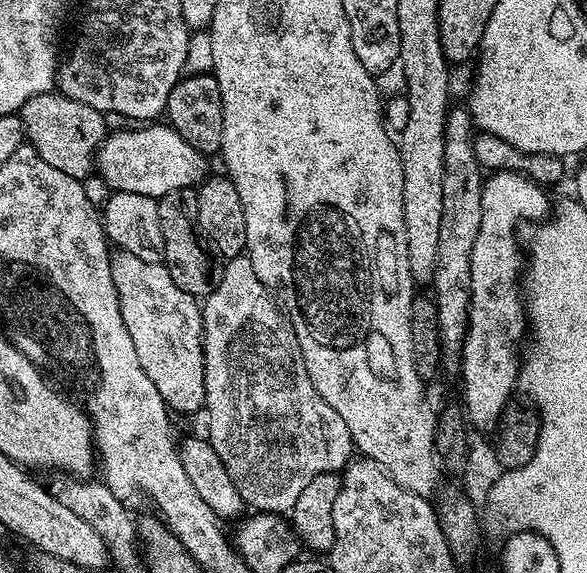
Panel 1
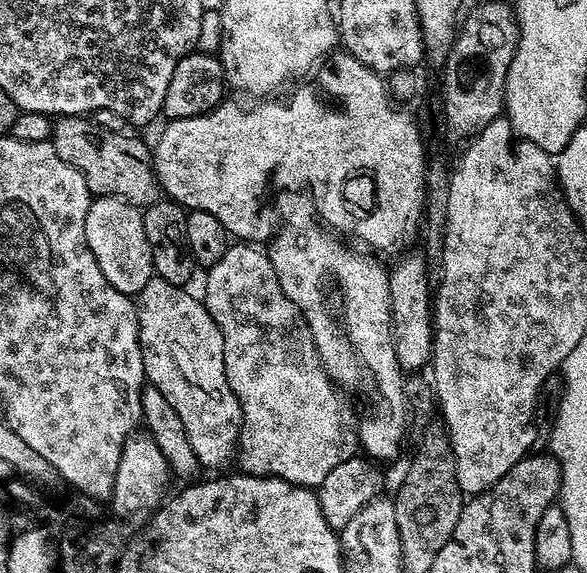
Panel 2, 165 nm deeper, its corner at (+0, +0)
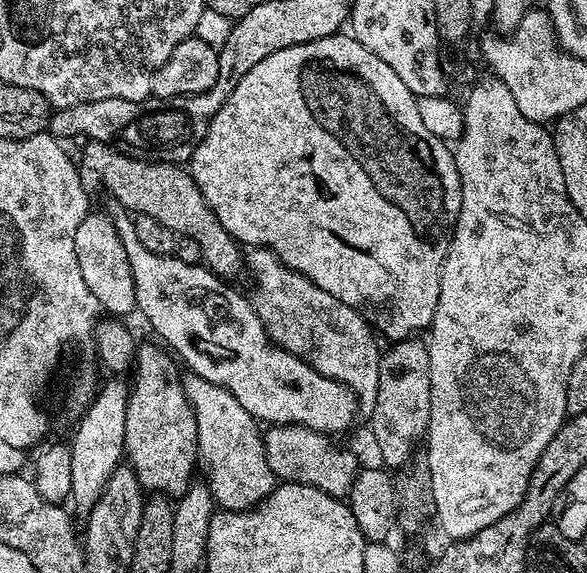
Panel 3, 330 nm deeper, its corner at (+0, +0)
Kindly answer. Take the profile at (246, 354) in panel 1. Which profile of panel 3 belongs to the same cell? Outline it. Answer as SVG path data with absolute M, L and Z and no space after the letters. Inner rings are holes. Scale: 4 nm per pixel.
M249 247L243 257L247 275L252 275L252 284L256 287L250 292L250 303L264 324L268 339L276 347L285 348L290 354L303 358L311 368L318 370L318 374L351 388L359 411L364 414L372 413L378 398L378 370L382 348L381 345L376 345L377 337L368 321L346 302L338 302L334 294L326 294L322 286L314 286L310 278L287 268L268 248Z

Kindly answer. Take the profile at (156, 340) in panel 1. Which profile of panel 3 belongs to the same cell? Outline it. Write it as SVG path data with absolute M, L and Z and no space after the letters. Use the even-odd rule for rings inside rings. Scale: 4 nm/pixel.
M189 375L183 381L184 393L194 412L198 432L196 454L199 467L204 467L206 481L212 498L221 509L229 512L247 512L262 503L278 481L268 465L266 440L261 425L242 410L238 398L206 378Z

